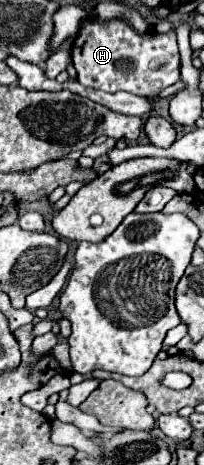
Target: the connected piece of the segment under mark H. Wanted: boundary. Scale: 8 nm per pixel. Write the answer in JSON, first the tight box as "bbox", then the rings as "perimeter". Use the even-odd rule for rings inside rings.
{"bbox":[70,16,180,98],"perimeter":[[[88,16],[70,50],[78,82],[102,92],[130,92],[142,98],[156,98],[160,90],[180,80],[180,54],[176,34],[138,34],[122,20],[96,20]]]}

